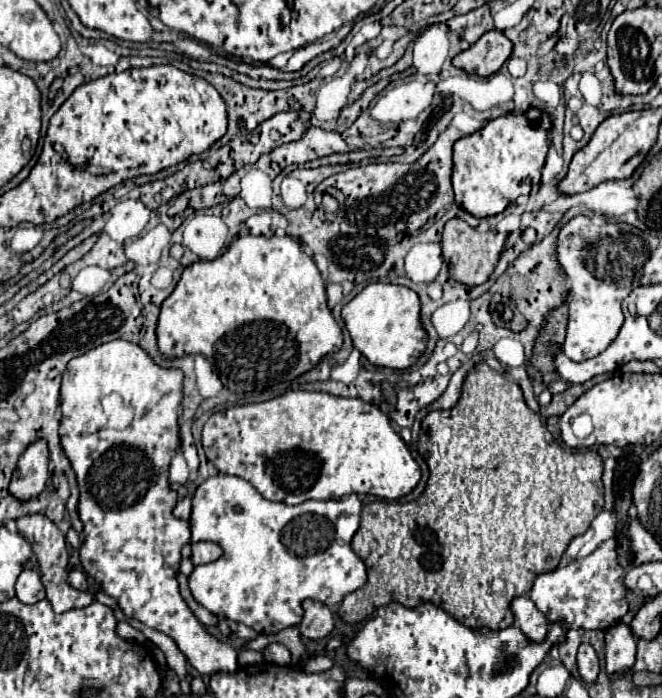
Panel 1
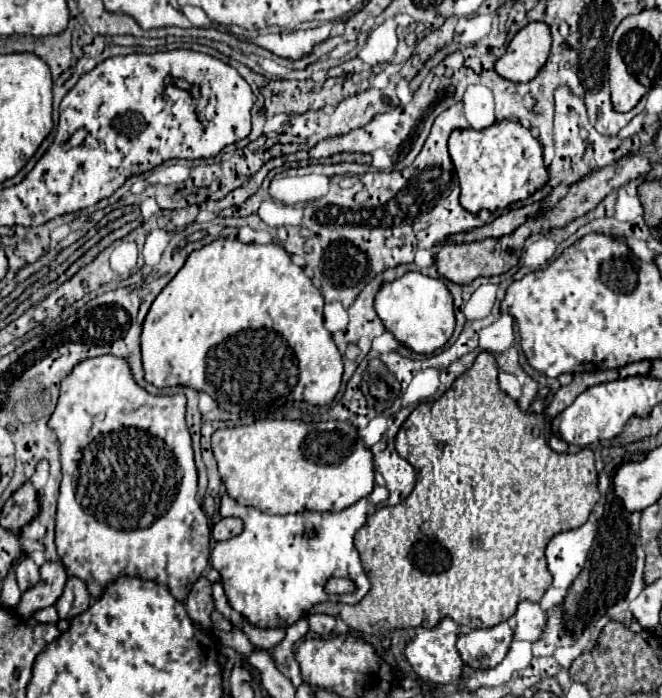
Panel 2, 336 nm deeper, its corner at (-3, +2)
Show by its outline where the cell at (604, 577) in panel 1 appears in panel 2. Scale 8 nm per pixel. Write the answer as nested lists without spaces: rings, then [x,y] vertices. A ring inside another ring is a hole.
[[[520,602],[514,614],[514,640],[536,642],[546,626],[546,614],[540,610],[540,604]]]

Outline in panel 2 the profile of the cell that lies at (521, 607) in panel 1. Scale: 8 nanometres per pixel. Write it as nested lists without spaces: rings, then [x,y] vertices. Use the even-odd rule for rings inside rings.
[[[500,622],[498,626],[486,630],[470,630],[458,636],[456,648],[460,658],[470,668],[490,668],[504,660],[510,642],[512,642],[512,628],[508,622]]]

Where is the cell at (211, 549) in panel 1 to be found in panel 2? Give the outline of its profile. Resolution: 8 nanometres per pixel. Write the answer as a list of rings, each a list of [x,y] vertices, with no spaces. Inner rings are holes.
[[[222,518],[218,524],[212,528],[212,538],[218,540],[228,540],[232,536],[238,536],[244,530],[244,522],[240,518]]]

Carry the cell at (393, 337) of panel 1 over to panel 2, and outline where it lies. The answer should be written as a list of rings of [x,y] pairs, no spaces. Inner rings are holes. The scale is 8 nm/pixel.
[[[406,272],[402,278],[384,284],[376,294],[374,308],[386,330],[390,330],[396,340],[400,340],[404,346],[418,354],[432,354],[442,348],[456,326],[452,294],[446,284],[442,280],[428,278],[420,272]]]

